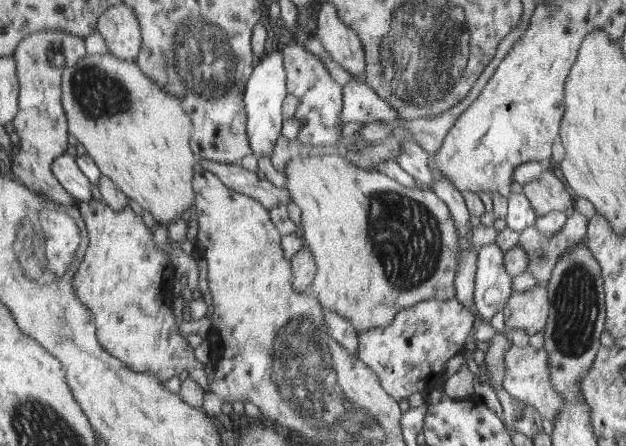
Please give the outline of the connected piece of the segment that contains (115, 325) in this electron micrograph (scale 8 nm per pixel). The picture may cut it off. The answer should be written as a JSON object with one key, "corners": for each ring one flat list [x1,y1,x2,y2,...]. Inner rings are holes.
{"corners":[[91,198,91,200,89,201,79,201,77,206,86,224,88,237,89,237,89,244,86,249,85,256,83,256,83,261,81,262,80,267,78,268,77,272,73,274,72,284,76,290,76,294,77,294,76,298,79,299,81,303,84,303,84,306,89,311,91,311,91,314,93,314,93,316,95,316,96,338,99,340,100,346,105,348,105,350,107,350,109,354,112,354,113,356,115,356,115,358,120,359,121,362,123,362,127,367,131,368,133,371,152,373,153,375,156,376,156,379,160,380,161,383,164,383,165,381,170,380,173,376,179,376,183,371,188,371,188,372,191,372,191,376,194,378,195,381,197,381,199,384,202,384,205,388,207,388,208,379,207,379,207,376,205,376,204,365,201,364,201,362,198,362,197,360,195,360,195,358,193,358,193,352,195,349,191,348,190,344,187,344,187,338,183,338,183,336,181,336,181,334,177,332,177,326,175,326,175,318,173,318,173,314,171,314,171,308,167,310,167,296,165,296,165,294,169,294,169,306,173,306,173,311,174,311,174,302,179,298,179,295,174,292,174,282,176,280,176,277,175,277,175,274,173,274,171,270,169,270,169,258,167,258,167,256,165,256,165,254,163,254,161,250,157,250,157,266,155,266,155,240,153,240,153,228,147,228,147,226,145,226,145,222,143,218,137,215,133,211,133,209,131,209,131,207,129,206,125,206,125,208,123,208,123,210,121,211,116,211,116,210,113,210,112,207,110,207,108,203,105,202,105,200,103,199,95,200,94,198]]}

